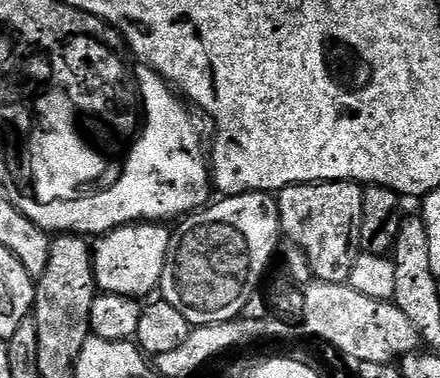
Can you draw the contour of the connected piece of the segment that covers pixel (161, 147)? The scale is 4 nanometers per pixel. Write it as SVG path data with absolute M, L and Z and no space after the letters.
M176 96L169 98L168 112L153 111L149 115L151 126L147 145L134 157L135 164L130 166L124 182L116 184L116 189L105 187L104 196L89 194L80 202L70 202L70 206L39 207L35 202L28 202L23 205L23 212L49 234L99 238L124 224L164 222L167 216L179 217L205 207L210 200L210 164L206 159L206 148L200 145L196 124L184 109L185 101Z

